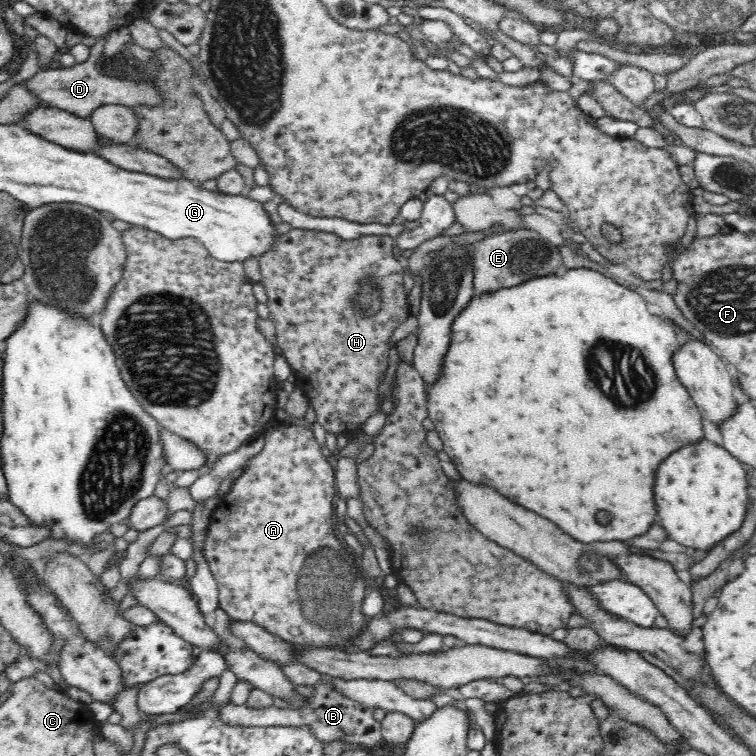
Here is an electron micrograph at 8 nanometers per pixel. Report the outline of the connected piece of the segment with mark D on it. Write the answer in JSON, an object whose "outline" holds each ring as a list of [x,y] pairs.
{"outline":[[[106,38],[98,39],[97,44],[89,49],[90,56],[81,64],[65,67],[40,69],[34,78],[27,80],[29,90],[37,94],[44,105],[88,119],[99,106],[117,104],[129,107],[159,107],[165,98],[148,81],[128,80],[125,78],[103,76],[96,70],[96,60],[103,54]]]}

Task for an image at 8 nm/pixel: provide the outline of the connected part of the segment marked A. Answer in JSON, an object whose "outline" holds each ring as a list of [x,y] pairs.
{"outline":[[[278,423],[264,434],[264,446],[262,450],[248,460],[248,469],[235,481],[231,492],[222,498],[222,503],[211,514],[207,525],[207,536],[203,542],[204,557],[209,564],[211,573],[216,579],[219,590],[219,607],[226,611],[228,617],[234,621],[254,622],[264,630],[283,638],[284,641],[300,647],[326,647],[340,649],[342,651],[358,651],[355,648],[355,640],[367,627],[369,618],[362,613],[365,594],[373,585],[369,578],[365,578],[359,558],[354,558],[349,552],[349,546],[344,547],[334,533],[336,523],[337,487],[334,468],[326,460],[312,429],[296,424]]]}

